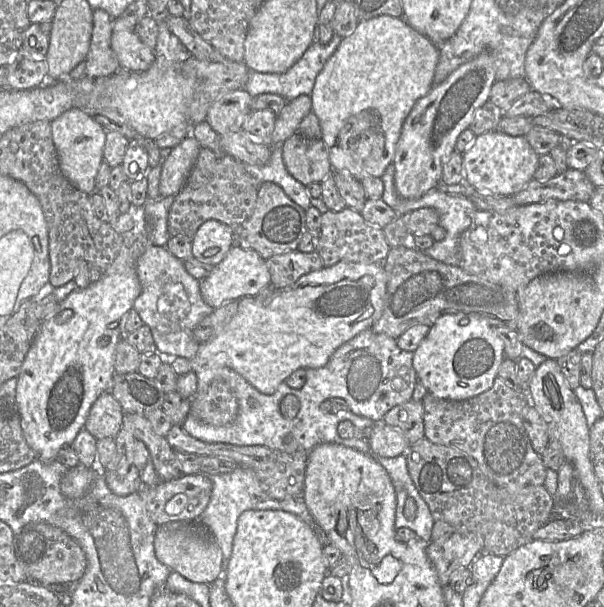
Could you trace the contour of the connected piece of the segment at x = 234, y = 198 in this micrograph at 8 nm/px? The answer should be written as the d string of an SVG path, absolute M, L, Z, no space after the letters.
M231 156L218 157L212 168L211 179L197 189L184 186L174 196L168 214L167 228L170 236L184 236L193 239L198 228L207 220L218 220L233 232L240 234L244 222L251 216L257 201L260 183L252 177L245 165Z

